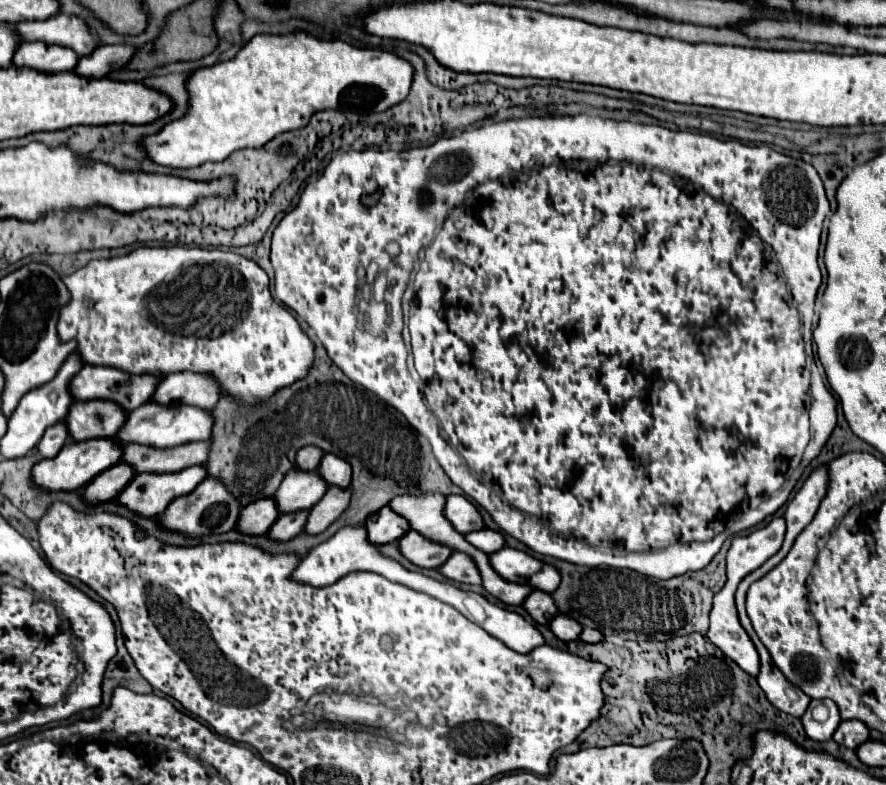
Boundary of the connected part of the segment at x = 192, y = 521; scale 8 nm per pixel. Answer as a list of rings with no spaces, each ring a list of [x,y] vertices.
[[[208,478],[208,480],[202,480],[202,484],[198,484],[196,490],[192,490],[190,494],[180,496],[174,502],[170,502],[170,506],[166,508],[166,512],[162,516],[162,522],[166,528],[184,532],[192,538],[222,534],[222,532],[228,532],[232,526],[236,526],[238,516],[240,516],[240,508],[242,508],[240,500],[226,490],[222,480]]]

